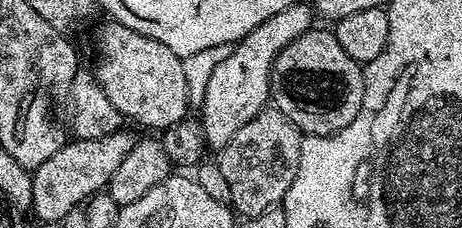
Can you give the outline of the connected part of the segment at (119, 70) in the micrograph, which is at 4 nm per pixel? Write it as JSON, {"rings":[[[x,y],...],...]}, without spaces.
{"rings":[[[106,21],[106,24],[98,31],[98,64],[92,67],[94,78],[97,79],[100,89],[116,105],[116,109],[127,120],[139,123],[142,127],[158,127],[165,129],[176,125],[187,118],[191,110],[188,101],[188,84],[184,82],[183,56],[172,53],[168,45],[148,37],[144,33],[136,33],[128,29],[123,23]]]}

